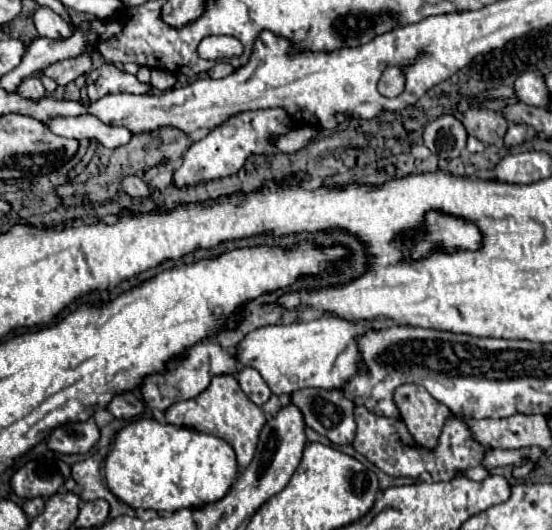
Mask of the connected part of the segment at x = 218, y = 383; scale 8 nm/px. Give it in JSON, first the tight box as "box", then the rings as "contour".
{"box":[166,375,266,469],"contour":[[[232,375],[214,377],[210,387],[202,395],[198,395],[196,399],[174,403],[166,411],[166,419],[172,425],[192,427],[192,429],[202,431],[202,433],[212,433],[212,435],[224,439],[226,443],[230,443],[236,451],[236,459],[238,459],[240,469],[246,469],[250,465],[250,461],[254,457],[256,443],[258,443],[260,429],[266,423],[264,411],[244,395],[244,391],[240,389],[236,377],[232,377]]]}

